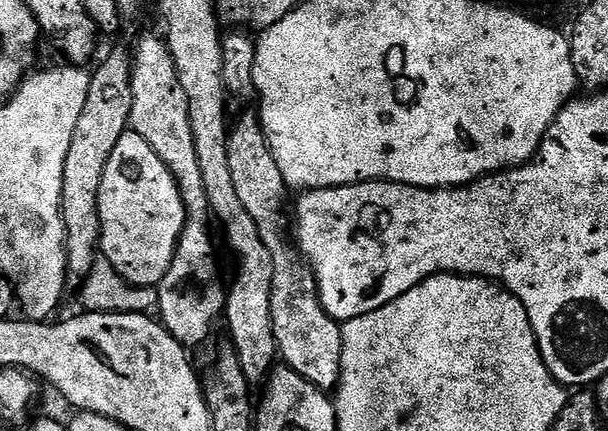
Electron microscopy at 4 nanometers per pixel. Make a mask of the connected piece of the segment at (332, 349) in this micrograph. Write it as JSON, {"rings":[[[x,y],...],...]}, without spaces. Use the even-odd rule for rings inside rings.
{"rings":[[[254,112],[245,114],[235,126],[230,126],[227,147],[231,185],[237,187],[237,199],[245,203],[247,217],[253,219],[266,256],[271,259],[271,330],[280,358],[288,368],[319,389],[334,390],[340,379],[342,326],[325,311],[315,274],[289,236],[289,217],[283,214],[283,200],[289,194],[289,187],[281,175],[281,167],[277,167],[277,159],[273,159],[273,151],[263,134],[263,124]]]}

